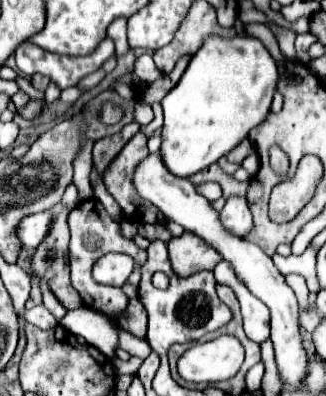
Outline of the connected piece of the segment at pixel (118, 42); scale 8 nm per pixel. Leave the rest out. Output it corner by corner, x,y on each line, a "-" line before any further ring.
125,17
115,19
115,21
109,25
107,35
109,35
111,41
115,43
115,55
117,55
117,57
123,57
123,55
129,51
129,43
127,43
127,19
125,19

